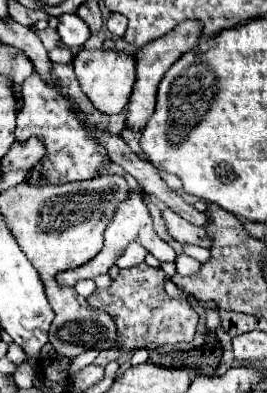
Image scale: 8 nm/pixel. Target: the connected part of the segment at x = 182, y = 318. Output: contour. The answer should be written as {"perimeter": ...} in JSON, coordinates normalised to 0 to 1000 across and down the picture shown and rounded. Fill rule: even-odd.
{"perimeter":[[[517,672],[502,682],[449,687],[449,697],[412,718],[404,733],[360,733],[322,758],[345,784],[382,784],[419,804],[419,814],[434,819],[434,870],[457,896],[727,865],[742,794],[719,784],[697,753],[629,753],[614,738],[614,718],[622,697],[599,682]]]}

